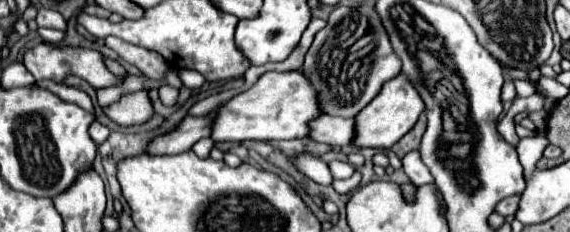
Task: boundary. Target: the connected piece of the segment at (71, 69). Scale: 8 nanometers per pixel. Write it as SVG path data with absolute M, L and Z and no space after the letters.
M39 43L31 49L27 49L27 53L23 55L23 65L29 69L29 73L35 77L35 81L43 81L43 79L51 79L57 83L63 83L67 75L77 75L81 79L85 79L93 89L103 89L103 87L113 87L113 85L121 85L125 79L113 75L107 65L105 65L105 57L95 51L95 49L85 49L85 47L57 47L51 43Z

